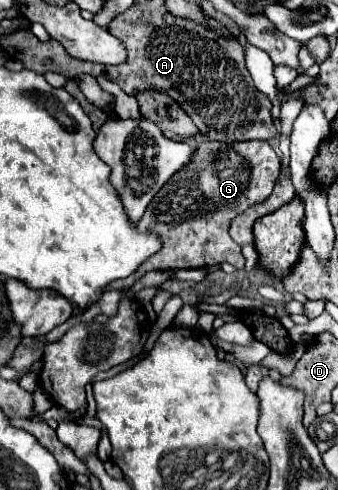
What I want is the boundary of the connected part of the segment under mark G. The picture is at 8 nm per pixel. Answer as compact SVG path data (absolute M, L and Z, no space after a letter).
M242 141L242 143L200 143L194 163L184 167L158 191L148 205L144 217L138 221L138 229L156 231L164 239L162 251L150 257L138 275L120 279L110 289L126 289L138 277L152 269L200 269L218 263L230 263L236 269L244 269L242 247L230 237L230 223L236 215L244 213L254 203L260 203L274 189L274 175L280 171L280 159L266 141Z

